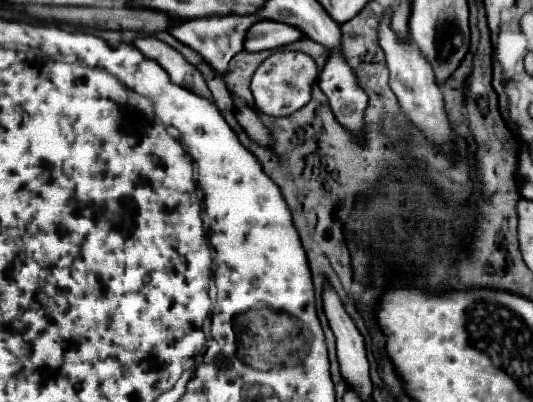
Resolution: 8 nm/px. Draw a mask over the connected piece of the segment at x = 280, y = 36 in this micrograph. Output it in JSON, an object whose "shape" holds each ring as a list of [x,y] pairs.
{"shape":[[[259,20],[247,30],[243,50],[247,52],[263,52],[263,50],[275,50],[281,46],[287,46],[295,40],[303,38],[303,34],[283,22],[273,22],[273,20]]]}

